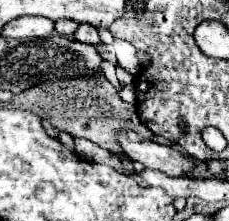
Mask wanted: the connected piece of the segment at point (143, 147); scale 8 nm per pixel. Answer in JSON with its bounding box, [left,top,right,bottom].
[116,132,194,176]

